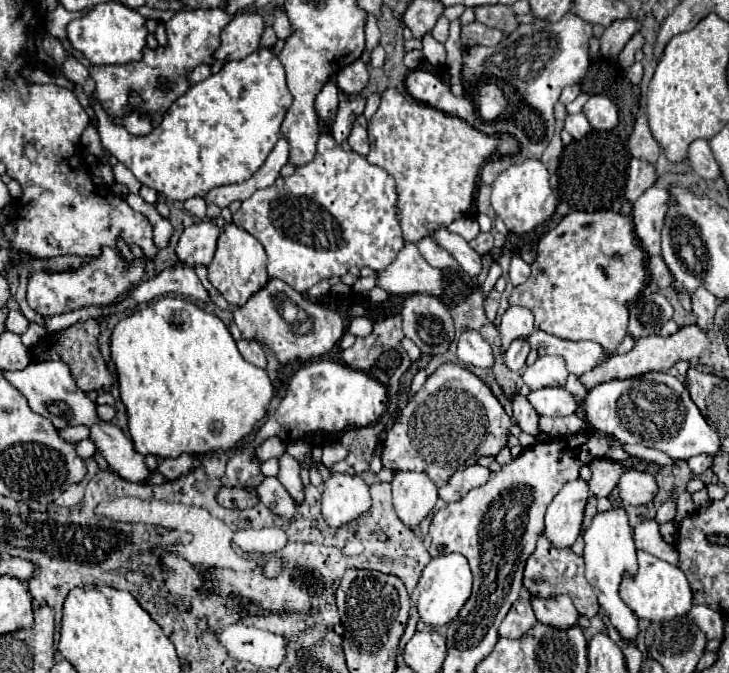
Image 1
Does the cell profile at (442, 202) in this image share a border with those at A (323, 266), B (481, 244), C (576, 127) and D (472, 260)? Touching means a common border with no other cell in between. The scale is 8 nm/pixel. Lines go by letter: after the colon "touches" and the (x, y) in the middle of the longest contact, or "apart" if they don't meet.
A: touches (395, 190)
B: apart
C: apart
D: touches (436, 228)

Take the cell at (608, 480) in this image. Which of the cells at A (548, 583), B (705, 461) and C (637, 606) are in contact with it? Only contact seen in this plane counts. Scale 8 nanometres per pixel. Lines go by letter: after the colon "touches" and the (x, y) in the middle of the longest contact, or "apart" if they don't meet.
A: apart
B: apart
C: apart

